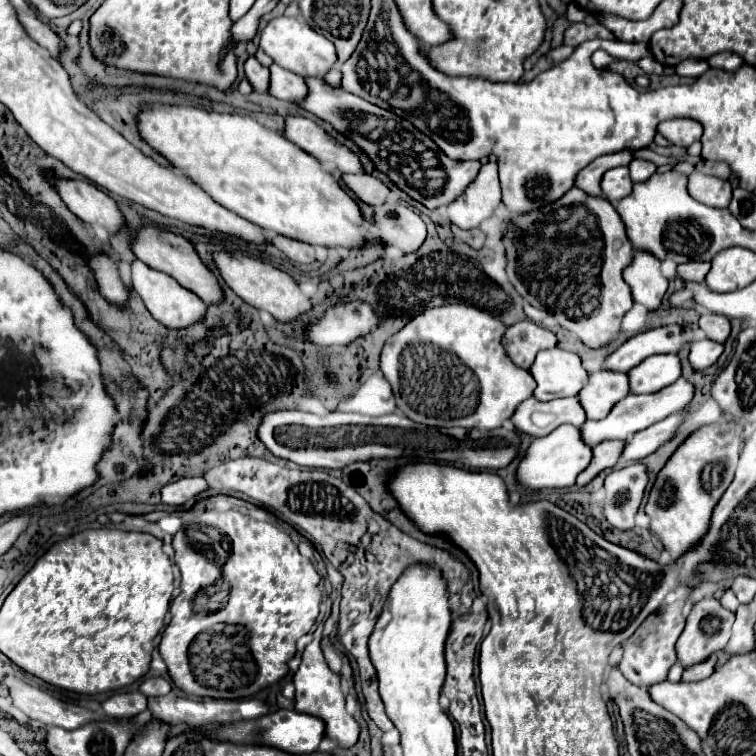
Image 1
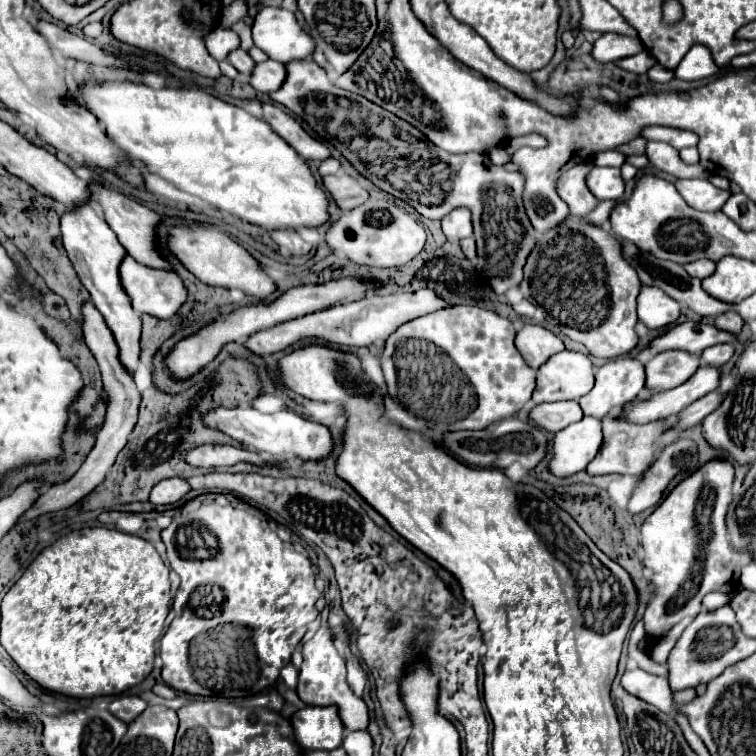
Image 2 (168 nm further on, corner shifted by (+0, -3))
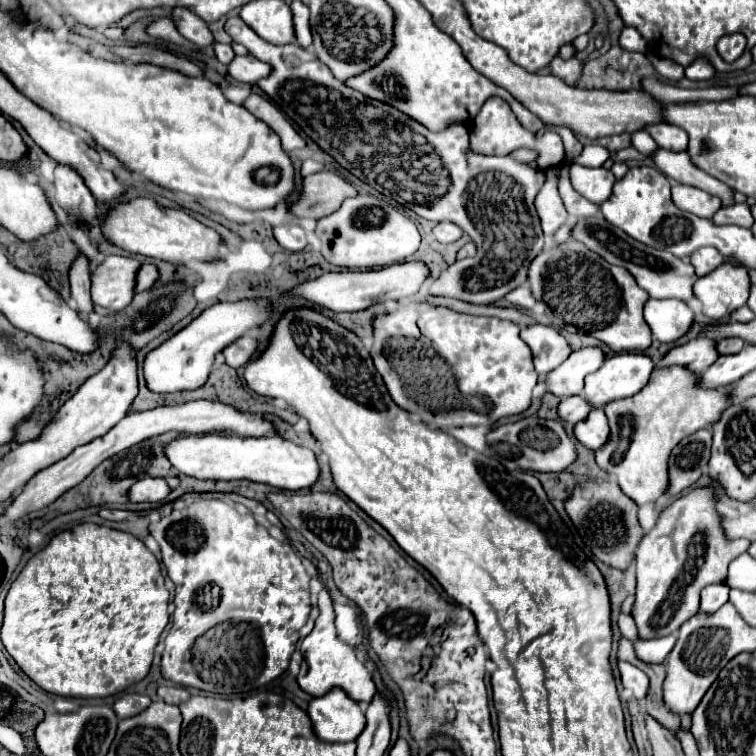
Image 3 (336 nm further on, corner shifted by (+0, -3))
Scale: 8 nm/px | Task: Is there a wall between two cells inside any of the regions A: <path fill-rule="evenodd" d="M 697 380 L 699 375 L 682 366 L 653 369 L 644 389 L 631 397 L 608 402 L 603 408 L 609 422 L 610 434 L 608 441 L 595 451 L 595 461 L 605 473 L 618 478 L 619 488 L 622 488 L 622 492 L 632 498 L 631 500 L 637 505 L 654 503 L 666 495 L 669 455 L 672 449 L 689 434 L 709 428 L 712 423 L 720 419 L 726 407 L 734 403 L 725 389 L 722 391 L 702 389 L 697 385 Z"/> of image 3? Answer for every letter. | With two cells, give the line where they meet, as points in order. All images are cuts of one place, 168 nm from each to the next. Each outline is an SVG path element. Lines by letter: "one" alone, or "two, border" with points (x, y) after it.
A: one

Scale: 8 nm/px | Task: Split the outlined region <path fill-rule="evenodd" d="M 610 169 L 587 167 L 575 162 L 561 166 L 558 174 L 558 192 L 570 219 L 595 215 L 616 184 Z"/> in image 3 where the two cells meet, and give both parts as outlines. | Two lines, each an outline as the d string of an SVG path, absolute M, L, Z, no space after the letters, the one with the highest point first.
M575 162L569 164L570 181L574 189L589 202L600 207L609 196L616 184L616 177L610 169L587 167Z
M568 163L561 166L560 173L558 174L558 192L560 192L561 202L564 203L570 219L577 220L599 212L598 205L589 202L572 186Z

